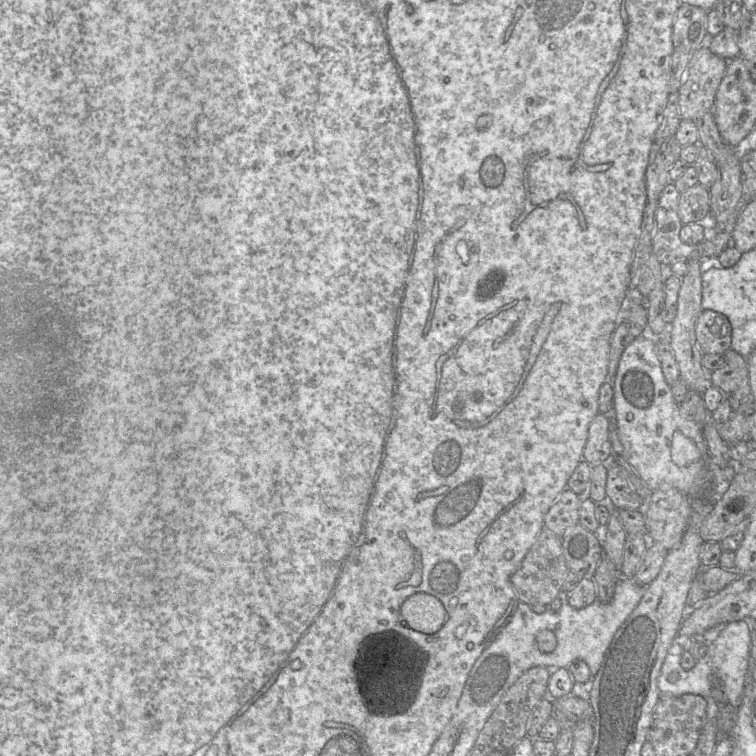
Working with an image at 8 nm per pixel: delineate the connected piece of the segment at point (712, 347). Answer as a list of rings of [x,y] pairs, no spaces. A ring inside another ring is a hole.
[[[702,310],[696,322],[695,333],[702,354],[724,354],[731,349],[731,325],[721,313]]]

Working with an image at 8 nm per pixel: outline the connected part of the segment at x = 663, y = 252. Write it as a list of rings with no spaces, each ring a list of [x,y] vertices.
[[[669,182],[659,196],[655,215],[652,253],[663,266],[678,259],[716,258],[715,246],[709,237],[698,244],[686,244],[680,239],[682,223],[678,216],[680,192]]]

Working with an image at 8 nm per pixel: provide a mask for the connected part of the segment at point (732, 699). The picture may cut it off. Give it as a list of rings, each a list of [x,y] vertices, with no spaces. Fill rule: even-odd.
[[[745,620],[733,621],[723,625],[714,641],[709,643],[705,655],[699,659],[691,670],[685,670],[681,666],[682,653],[685,643],[681,637],[676,637],[672,642],[661,667],[657,686],[660,694],[679,697],[684,694],[696,694],[709,698],[714,691],[713,679],[719,682],[719,687],[727,698],[729,706],[737,709],[743,701],[743,691],[749,680],[749,672],[752,664],[750,657],[751,638],[749,626]],[[671,672],[677,672],[679,679],[675,683],[668,680]]]

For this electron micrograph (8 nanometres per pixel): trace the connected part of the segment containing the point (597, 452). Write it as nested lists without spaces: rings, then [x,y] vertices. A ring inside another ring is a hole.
[[[597,413],[589,424],[583,449],[583,459],[589,464],[601,464],[613,460],[610,430],[612,416]]]

